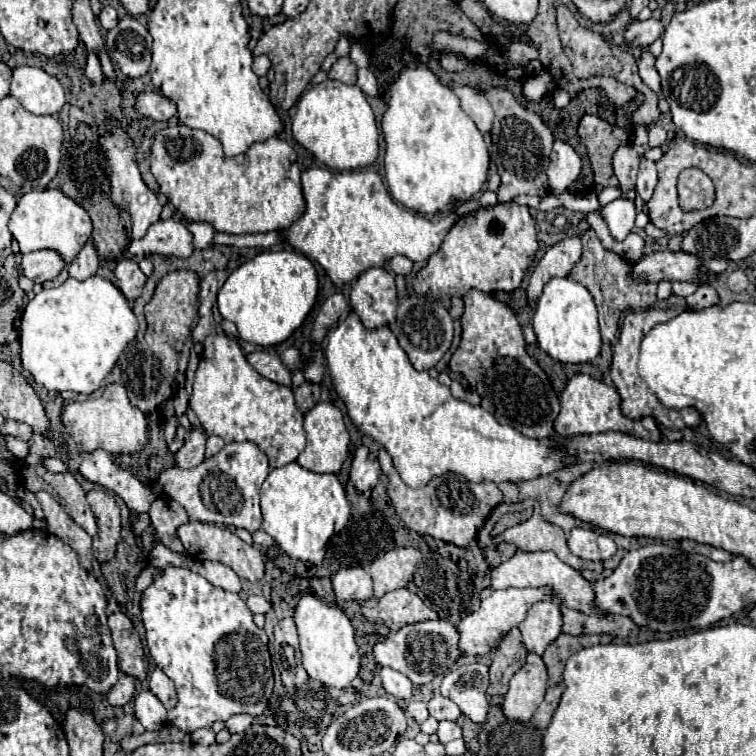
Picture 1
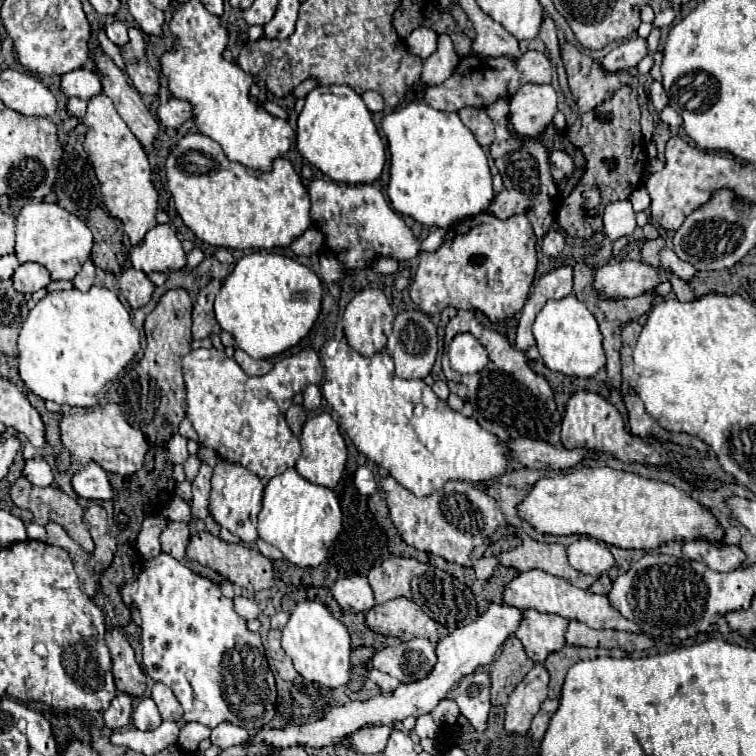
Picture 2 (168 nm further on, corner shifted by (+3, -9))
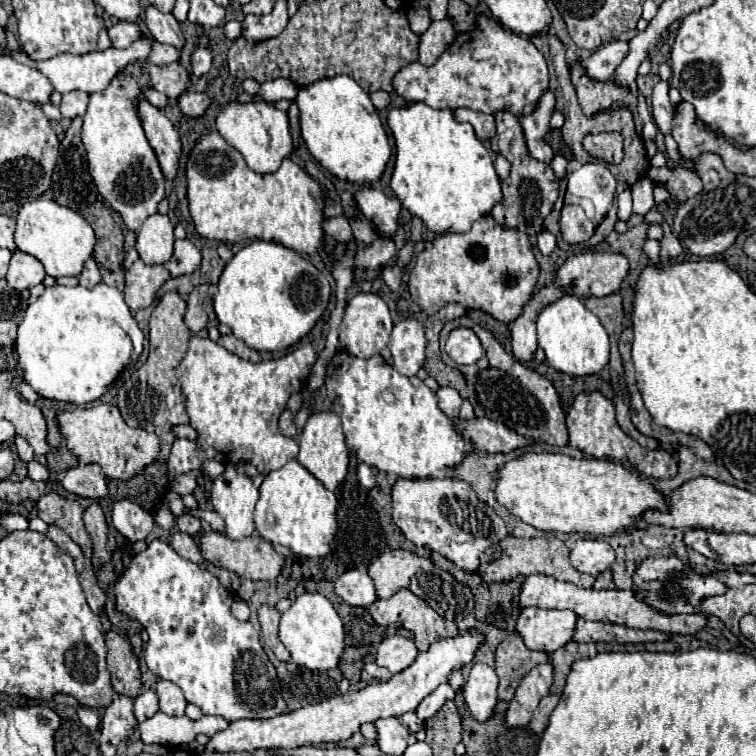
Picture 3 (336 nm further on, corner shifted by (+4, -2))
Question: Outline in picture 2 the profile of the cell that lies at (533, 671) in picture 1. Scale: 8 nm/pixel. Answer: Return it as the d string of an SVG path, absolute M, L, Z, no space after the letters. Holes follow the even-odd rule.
M536 664L524 680L510 694L506 706L506 732L526 734L530 730L532 718L538 714L540 704L548 694L548 670L542 664Z

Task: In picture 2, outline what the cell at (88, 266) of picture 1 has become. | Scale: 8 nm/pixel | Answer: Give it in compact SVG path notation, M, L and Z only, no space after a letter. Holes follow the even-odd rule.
M86 260L80 274L76 274L76 278L72 282L80 292L88 292L94 286L94 276L96 276L94 274L94 264L92 264L92 260Z

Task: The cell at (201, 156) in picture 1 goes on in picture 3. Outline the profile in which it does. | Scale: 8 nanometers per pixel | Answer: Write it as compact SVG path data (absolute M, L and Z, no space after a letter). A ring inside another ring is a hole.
M213 131L195 141L187 157L185 175L187 175L189 213L201 237L229 241L229 243L263 239L263 241L281 243L289 249L295 249L299 253L309 253L309 255L313 255L321 247L321 239L323 239L321 221L323 221L323 209L325 209L321 187L291 159L283 159L281 167L275 173L265 173L265 175L255 173L247 167L243 155L231 145L227 145L217 131Z

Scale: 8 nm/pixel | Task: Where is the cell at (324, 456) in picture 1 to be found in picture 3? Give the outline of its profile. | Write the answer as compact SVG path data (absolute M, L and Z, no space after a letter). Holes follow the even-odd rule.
M321 411L313 413L301 435L299 435L299 455L297 461L313 475L317 477L327 489L335 489L347 475L347 465L349 465L349 449L345 445L343 429L341 429L341 419L333 411Z

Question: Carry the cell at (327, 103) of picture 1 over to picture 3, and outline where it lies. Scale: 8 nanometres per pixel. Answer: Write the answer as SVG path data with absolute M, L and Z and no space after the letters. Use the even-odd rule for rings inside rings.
M337 75L301 87L295 103L299 105L301 115L301 137L305 139L309 153L327 171L357 185L371 185L383 175L391 157L389 139L369 95L353 77Z

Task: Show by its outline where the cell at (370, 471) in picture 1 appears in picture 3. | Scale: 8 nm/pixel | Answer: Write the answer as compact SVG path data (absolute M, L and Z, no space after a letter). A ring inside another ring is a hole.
M365 463L357 465L357 479L359 479L359 485L363 489L375 487L375 471L369 465L365 465Z

